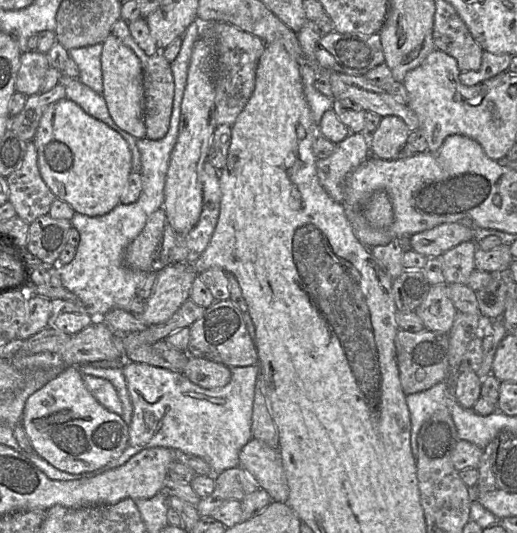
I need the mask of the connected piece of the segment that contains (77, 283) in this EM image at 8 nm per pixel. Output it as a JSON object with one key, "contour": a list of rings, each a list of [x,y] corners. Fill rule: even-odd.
{"contour":[[[199,20],[188,26],[182,36],[180,52],[171,62],[175,91],[168,133],[159,140],[146,137],[137,140],[142,160],[141,174],[143,179],[143,190],[139,199],[132,204],[119,203],[112,211],[102,216],[91,217],[75,212],[71,219],[72,226],[80,233],[80,243],[75,258],[69,264],[60,267],[61,280],[63,285],[78,297],[83,311],[96,316],[97,319],[112,309],[129,311],[131,299],[137,295],[138,290],[148,277],[149,272],[128,269],[124,265],[124,253],[128,245],[144,229],[149,217],[155,211],[164,208],[165,184],[171,154],[179,135],[182,101],[187,84],[190,58],[202,28],[203,23],[200,23]]]}

